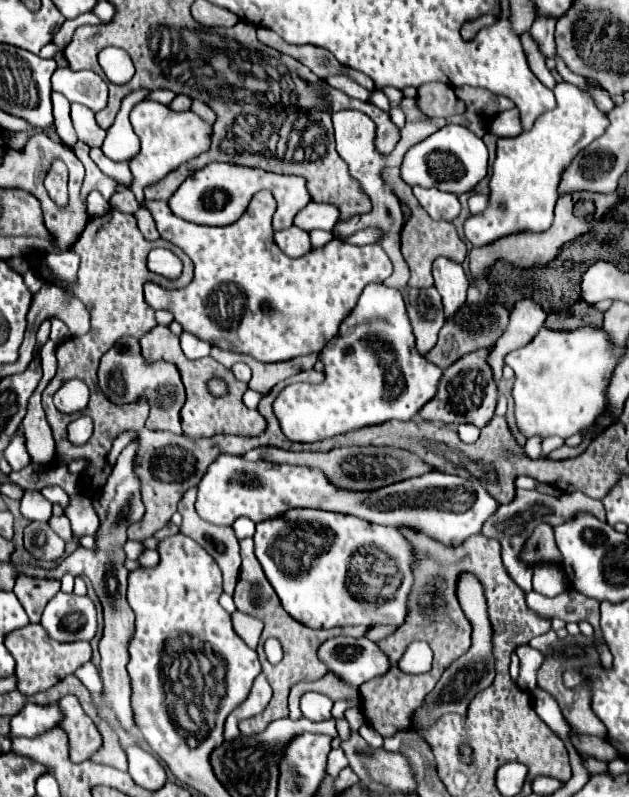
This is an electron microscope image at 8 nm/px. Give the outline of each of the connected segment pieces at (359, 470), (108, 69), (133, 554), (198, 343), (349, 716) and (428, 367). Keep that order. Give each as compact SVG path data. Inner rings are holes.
M260 446L244 454L246 458L266 458L272 462L290 462L290 464L300 464L300 466L318 466L328 472L328 476L336 482L350 484L354 490L374 490L378 486L386 486L390 482L422 476L426 472L434 472L434 466L426 464L418 454L408 452L408 450L398 450L398 448L388 448L388 446L368 446L368 448L334 448L328 452L292 452L292 450L282 450L278 446Z
M112 46L104 48L98 54L98 60L100 60L100 66L102 66L106 78L114 84L126 84L134 76L132 60L126 54L126 50L122 50L122 48L112 48Z
M128 540L126 546L124 546L124 550L126 550L126 556L128 556L130 560L138 560L138 558L142 556L142 552L146 550L146 546L140 544L140 542L132 542L132 540Z
M184 330L182 336L180 336L180 340L182 340L182 350L184 350L184 354L186 354L188 358L192 358L192 360L204 358L204 356L210 354L212 344L206 342L206 340L200 340L198 336L192 336L192 332L186 332L186 330Z
M357 708L348 709L345 712L345 718L348 721L352 731L358 731L360 726L365 723L363 713Z
M368 284L364 288L356 308L350 312L346 322L342 322L338 336L330 340L330 346L322 350L320 358L326 364L326 380L322 384L312 386L300 382L286 386L274 402L274 414L278 416L282 432L296 442L318 442L364 426L382 424L392 418L412 420L422 410L422 406L434 398L442 376L442 370L416 350L402 292L396 288L388 288L384 284ZM380 352L390 352L390 366L394 364L392 384L386 382L386 372L380 364Z

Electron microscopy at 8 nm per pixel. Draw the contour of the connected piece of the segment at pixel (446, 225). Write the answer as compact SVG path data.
M388 170L392 172L392 182L396 184L396 190L398 190L398 198L400 200L406 200L408 206L412 208L412 216L410 220L406 222L404 230L402 230L402 256L404 260L408 262L410 266L410 286L412 288L426 288L426 286L432 286L434 284L434 278L432 278L432 262L438 258L438 256L450 256L450 258L456 258L456 262L462 262L464 256L466 256L466 244L462 242L462 238L458 236L456 228L452 222L436 222L428 216L428 212L418 204L418 200L414 198L412 190L400 180L400 172L398 170Z

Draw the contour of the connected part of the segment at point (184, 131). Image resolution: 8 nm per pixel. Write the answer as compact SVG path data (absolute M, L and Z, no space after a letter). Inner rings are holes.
M142 100L136 104L130 112L130 124L134 132L140 138L140 152L128 162L134 182L130 190L136 194L138 202L144 202L144 188L158 182L162 176L166 176L170 170L176 170L184 162L200 156L210 148L212 138L212 124L204 122L198 114L192 110L186 112L174 112L168 106L154 102L154 100Z

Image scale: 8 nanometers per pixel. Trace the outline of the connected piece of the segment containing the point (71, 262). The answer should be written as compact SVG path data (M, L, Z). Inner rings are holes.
M60 252L60 254L48 254L46 256L46 266L52 270L56 278L66 280L68 284L76 278L78 272L78 256L70 252Z

